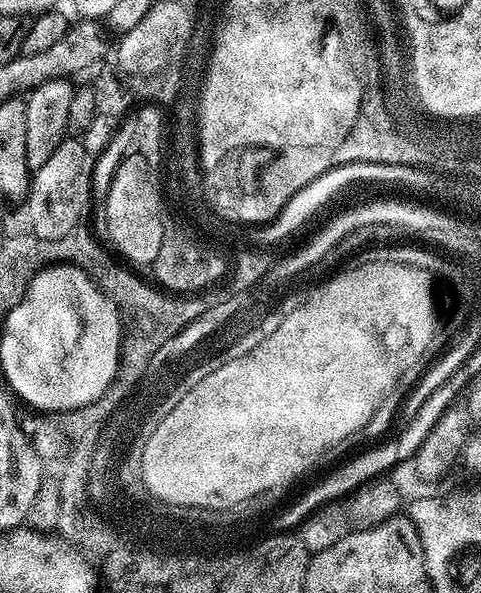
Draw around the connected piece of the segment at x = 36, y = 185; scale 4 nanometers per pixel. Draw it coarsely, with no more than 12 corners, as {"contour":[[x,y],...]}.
{"contour":[[69,136],[32,171],[28,229],[55,239],[82,225],[94,159]]}

